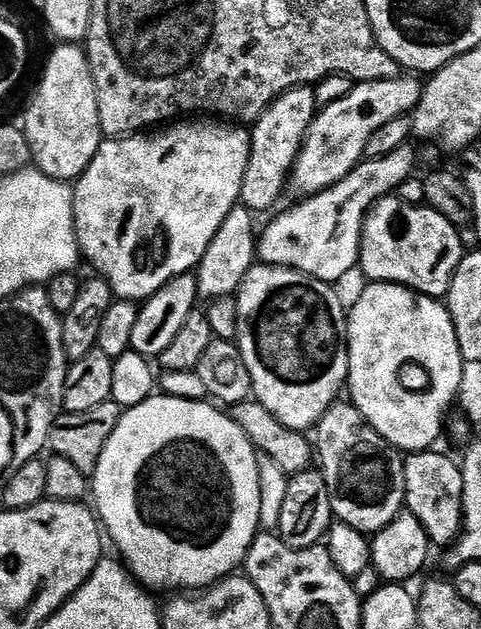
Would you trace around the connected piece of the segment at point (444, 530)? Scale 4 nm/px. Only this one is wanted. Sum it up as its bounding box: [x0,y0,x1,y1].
[402,449,462,544]

